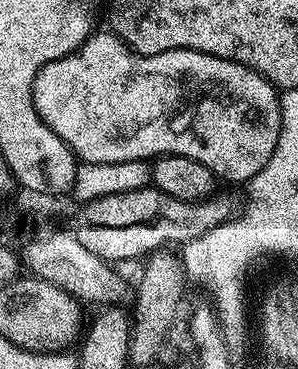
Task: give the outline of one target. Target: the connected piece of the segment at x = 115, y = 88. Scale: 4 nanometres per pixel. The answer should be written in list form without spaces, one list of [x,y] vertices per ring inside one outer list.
[[[109,31],[95,32],[76,51],[40,67],[34,80],[34,106],[40,119],[44,119],[44,123],[48,123],[48,127],[52,127],[52,131],[56,131],[56,135],[60,135],[64,144],[70,146],[70,150],[73,151],[79,162],[88,165],[128,163],[129,161],[157,159],[163,155],[180,155],[188,159],[196,159],[196,163],[204,163],[204,167],[211,169],[215,178],[222,180],[223,177],[226,181],[242,181],[242,183],[250,182],[262,170],[264,163],[268,163],[268,159],[272,159],[272,151],[276,147],[282,126],[282,103],[279,90],[271,85],[269,79],[262,76],[258,70],[249,69],[248,66],[242,65],[238,61],[220,59],[216,55],[207,53],[198,53],[194,49],[169,49],[160,55],[140,55],[133,53],[129,45],[123,43]]]

